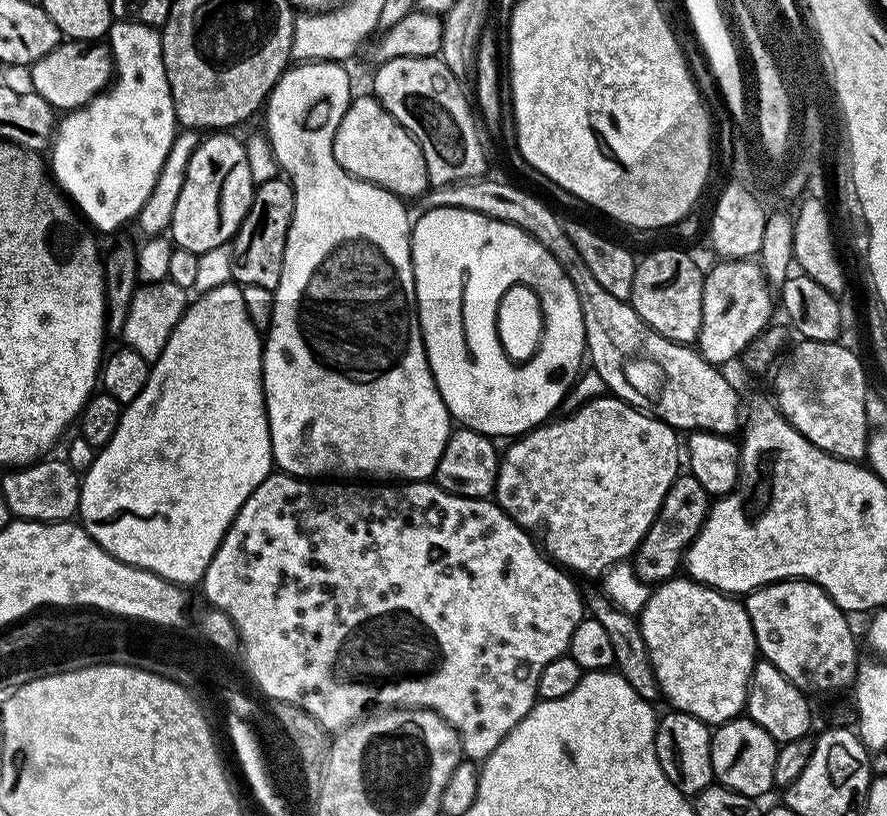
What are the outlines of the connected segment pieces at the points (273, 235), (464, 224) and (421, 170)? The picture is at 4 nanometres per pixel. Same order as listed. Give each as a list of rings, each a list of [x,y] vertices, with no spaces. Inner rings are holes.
[[[287,179],[264,180],[255,185],[252,205],[240,229],[230,241],[232,280],[241,286],[266,286],[275,290],[282,278],[282,262],[286,254],[286,238],[294,218],[296,192]]]
[[[429,208],[419,213],[421,216],[415,217],[414,223],[410,228],[412,237],[412,269],[414,270],[414,282],[416,283],[416,313],[420,319],[420,333],[424,339],[424,353],[428,359],[428,365],[432,371],[434,382],[438,386],[438,390],[442,394],[442,402],[446,402],[448,414],[452,417],[457,425],[465,428],[472,428],[475,432],[481,432],[489,438],[497,438],[496,436],[508,436],[507,438],[515,438],[530,432],[534,428],[539,428],[553,415],[551,414],[555,408],[559,409],[564,403],[564,397],[568,394],[568,389],[576,383],[578,373],[581,371],[580,359],[583,361],[586,356],[586,345],[584,342],[584,319],[582,318],[582,310],[578,302],[578,294],[574,290],[574,286],[570,282],[570,278],[566,278],[566,274],[562,270],[562,266],[554,258],[554,254],[550,254],[550,250],[546,250],[546,246],[542,246],[536,241],[529,232],[523,232],[518,226],[507,224],[506,222],[498,222],[494,218],[486,218],[482,214],[474,214],[474,210],[458,210],[457,208]]]
[[[357,95],[334,134],[334,158],[342,170],[359,180],[377,184],[401,198],[419,198],[428,191],[428,171],[414,137],[380,105],[375,95]]]

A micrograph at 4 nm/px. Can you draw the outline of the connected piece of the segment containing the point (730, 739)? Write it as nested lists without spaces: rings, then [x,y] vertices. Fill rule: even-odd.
[[[747,718],[727,720],[712,733],[710,746],[710,762],[715,783],[726,786],[730,790],[738,790],[738,794],[763,798],[774,788],[774,766],[777,754],[777,741],[772,739],[762,726]]]

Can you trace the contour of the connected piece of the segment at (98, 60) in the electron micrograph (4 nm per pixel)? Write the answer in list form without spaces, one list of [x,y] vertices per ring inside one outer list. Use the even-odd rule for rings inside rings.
[[[65,39],[57,48],[50,50],[46,58],[38,58],[38,62],[31,64],[30,72],[31,91],[46,98],[46,102],[50,102],[52,108],[57,110],[81,108],[112,83],[114,79],[112,51],[104,42]]]

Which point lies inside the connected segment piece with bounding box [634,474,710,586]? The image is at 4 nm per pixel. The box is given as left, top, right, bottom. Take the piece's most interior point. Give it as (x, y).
(661, 553)

